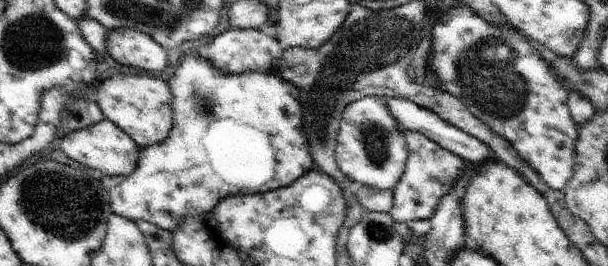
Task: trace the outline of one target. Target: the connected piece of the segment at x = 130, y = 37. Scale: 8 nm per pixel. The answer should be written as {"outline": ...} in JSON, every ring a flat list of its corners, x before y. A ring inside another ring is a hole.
{"outline":[[115,29,108,32,106,52,119,64,163,71,168,58,166,48,150,36,135,29]]}

